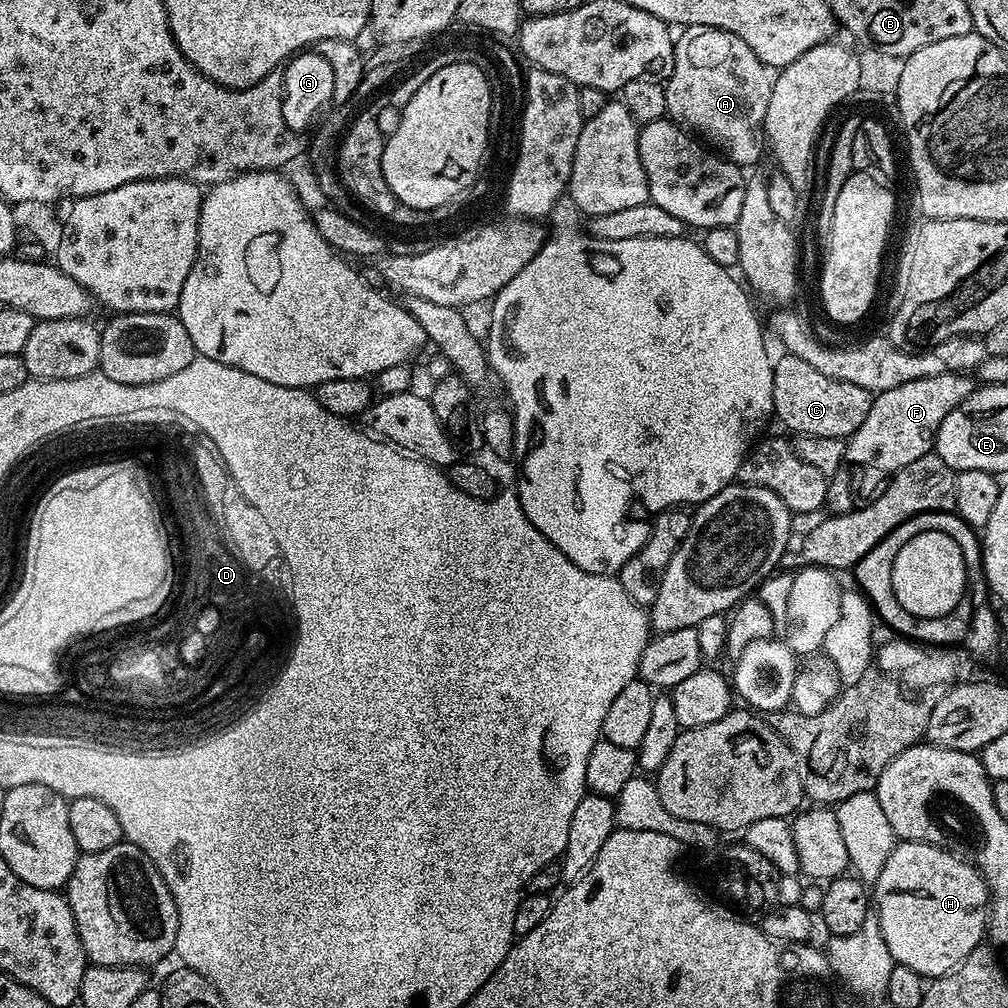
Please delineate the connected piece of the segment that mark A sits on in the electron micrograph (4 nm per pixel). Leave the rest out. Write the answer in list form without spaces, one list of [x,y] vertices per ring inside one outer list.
[[[717,27],[684,28],[675,41],[675,66],[666,78],[667,117],[683,130],[701,136],[733,164],[747,168],[766,150],[764,120],[773,77],[750,46]]]

